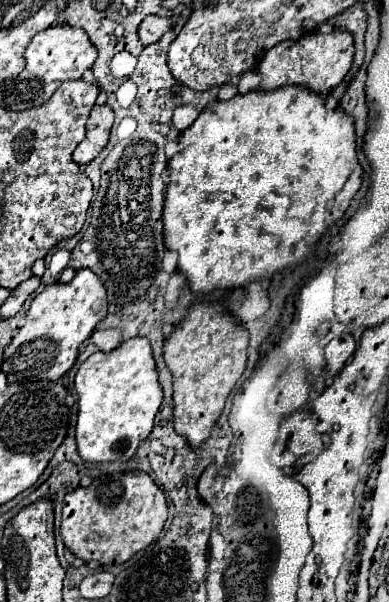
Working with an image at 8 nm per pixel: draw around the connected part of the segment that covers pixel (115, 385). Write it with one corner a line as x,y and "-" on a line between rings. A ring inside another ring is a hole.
146,338
124,340
118,348
110,352
94,352
76,372
76,390
80,396
80,412
76,424
76,444
78,452
86,462
126,462
136,454
140,442
144,442
154,426
154,416
162,406
162,386
158,382
156,362
152,358
152,348

